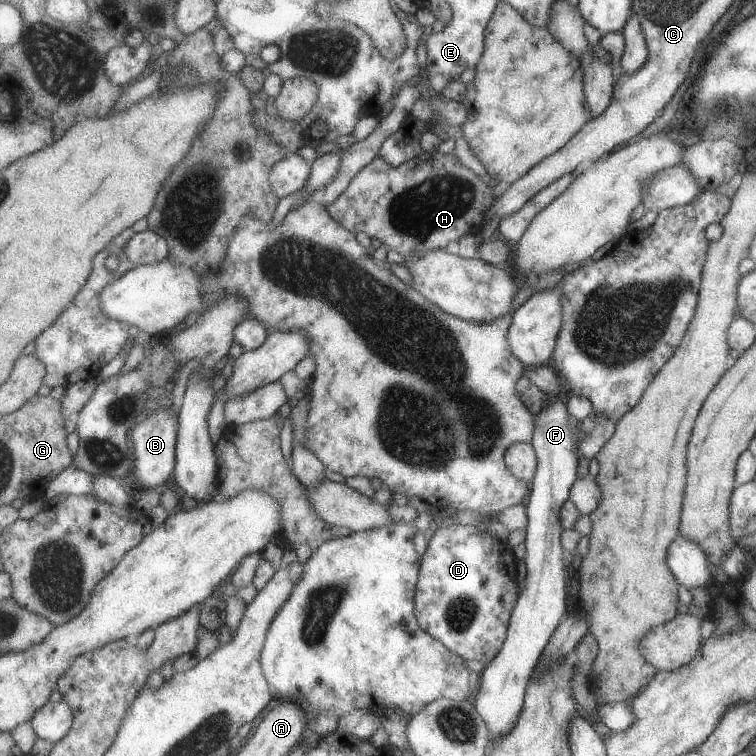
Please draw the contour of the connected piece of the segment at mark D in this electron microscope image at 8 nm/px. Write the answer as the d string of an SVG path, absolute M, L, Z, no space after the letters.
M451 524L447 527L434 527L433 536L428 539L425 554L420 557L418 582L415 586L414 613L415 618L418 619L419 628L423 632L427 632L431 638L435 638L435 640L441 642L449 652L452 652L461 661L479 660L485 666L488 665L489 661L499 652L499 648L501 648L501 644L505 640L510 614L518 597L517 575L517 559L513 555L513 552L511 552L511 546L507 542L495 538L495 536L491 537L488 530L483 532L479 525Z

